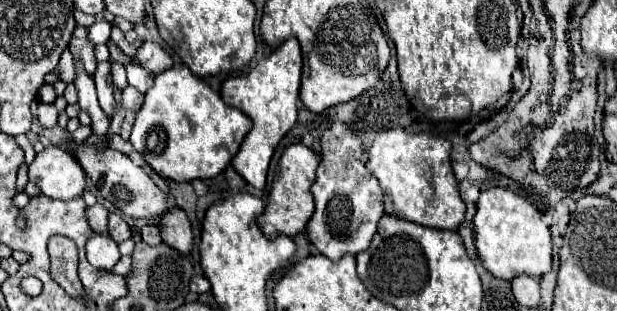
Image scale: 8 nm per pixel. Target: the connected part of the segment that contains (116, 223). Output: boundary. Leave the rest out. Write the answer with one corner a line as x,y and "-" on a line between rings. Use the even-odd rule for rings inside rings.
111,213
111,215
109,215
109,235
111,235
113,241
119,245
119,243
123,243
125,239
131,237
131,229
129,229
129,225
127,225
119,215

